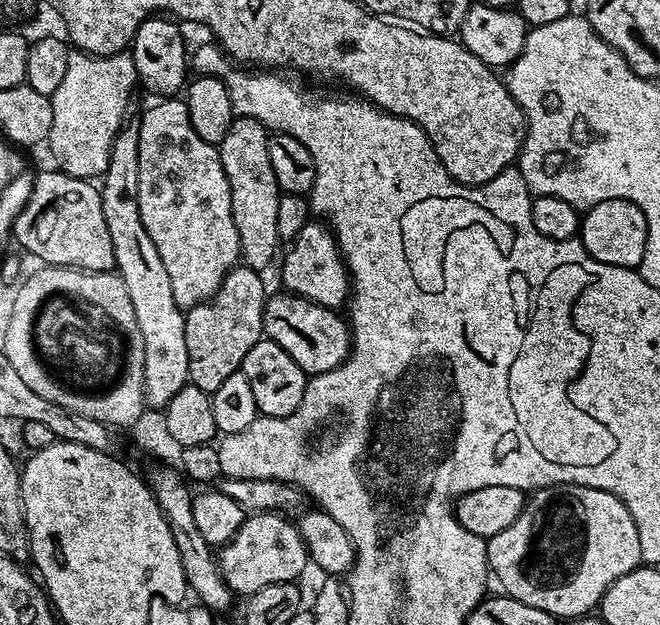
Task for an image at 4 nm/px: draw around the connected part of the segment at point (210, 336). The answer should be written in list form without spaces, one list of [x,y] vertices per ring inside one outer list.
[[[247,266],[231,268],[210,299],[187,309],[184,325],[188,378],[198,390],[209,394],[216,392],[230,374],[240,371],[246,354],[250,354],[250,346],[264,336],[264,278]]]

